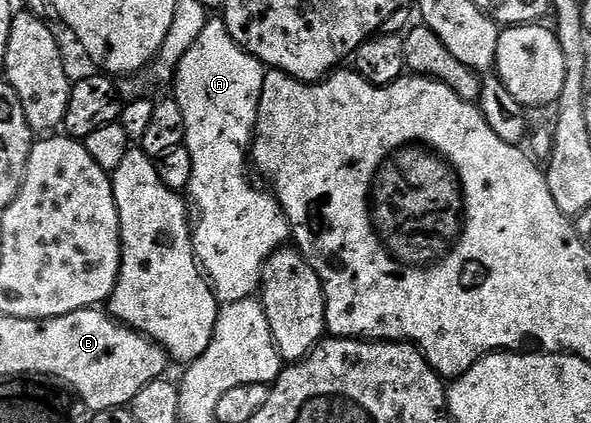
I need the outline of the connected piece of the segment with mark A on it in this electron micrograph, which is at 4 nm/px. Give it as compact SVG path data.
M210 17L200 37L196 37L192 49L184 53L172 76L172 97L184 113L184 145L188 153L192 153L192 181L188 188L188 199L194 214L194 256L222 305L251 298L262 286L262 270L268 257L272 257L272 253L291 238L290 222L277 199L269 190L261 191L253 187L246 176L246 163L248 167L266 73L267 68L255 55L249 55L244 48L236 45L236 41L232 41L232 33L228 33L225 18Z

